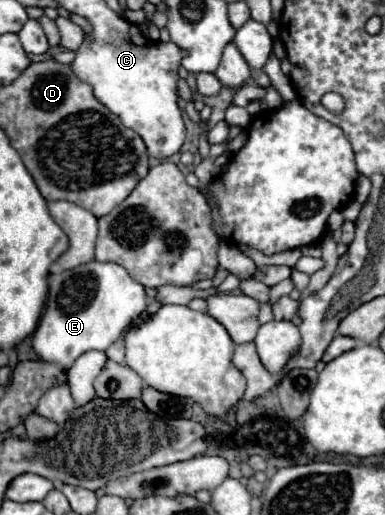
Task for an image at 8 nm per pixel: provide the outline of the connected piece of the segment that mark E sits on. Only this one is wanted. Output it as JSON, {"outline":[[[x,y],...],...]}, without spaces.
{"outline":[[[87,262],[81,264],[77,268],[59,272],[59,274],[49,274],[47,276],[47,284],[49,284],[49,296],[47,296],[47,304],[45,304],[45,312],[39,320],[37,330],[33,332],[33,350],[41,356],[41,360],[45,362],[53,362],[59,364],[63,370],[69,370],[73,366],[73,362],[89,350],[107,350],[119,336],[121,332],[145,310],[147,306],[147,296],[145,296],[145,288],[141,284],[137,284],[135,280],[131,280],[129,272],[119,266],[119,264],[103,264],[103,262]]]}

